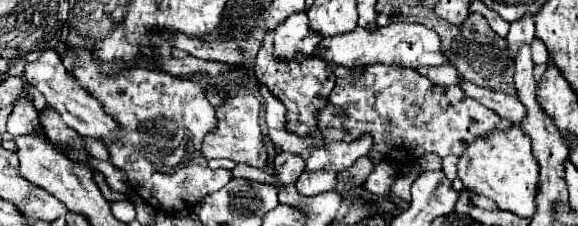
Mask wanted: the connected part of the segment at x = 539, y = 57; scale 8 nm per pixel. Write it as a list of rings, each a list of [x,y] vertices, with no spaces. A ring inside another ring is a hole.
[[[535,38],[531,43],[531,50],[532,60],[535,65],[547,63],[548,50],[541,40]]]

